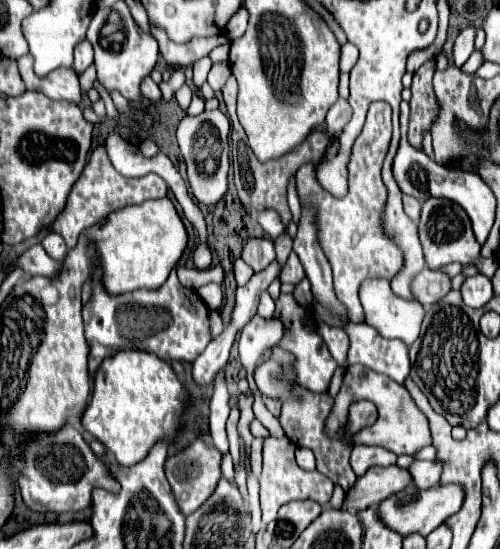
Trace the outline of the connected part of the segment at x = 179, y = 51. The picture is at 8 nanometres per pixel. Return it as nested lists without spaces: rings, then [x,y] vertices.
[[[149,23],[149,27],[151,27],[151,35],[153,35],[153,37],[157,39],[157,43],[159,43],[159,51],[161,51],[161,55],[163,55],[163,59],[165,59],[168,65],[168,70],[171,69],[172,65],[185,67],[185,65],[189,65],[189,63],[195,63],[197,59],[209,55],[209,51],[215,49],[217,45],[231,43],[231,40],[225,33],[215,35],[215,37],[209,37],[209,39],[193,37],[193,39],[187,41],[187,43],[175,43],[175,41],[171,41],[171,39],[167,37],[167,33],[165,33],[161,27],[157,27],[157,25],[153,25],[153,23]]]

